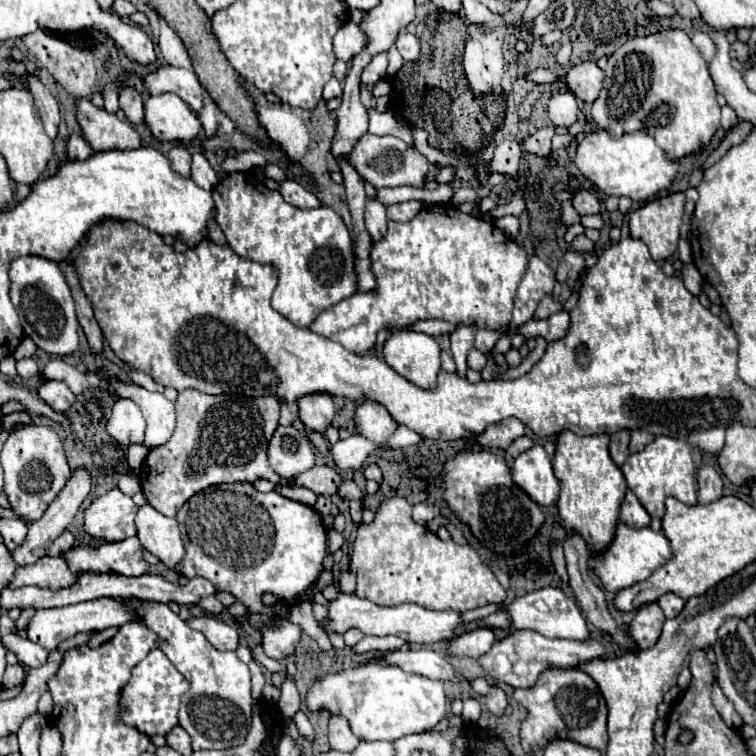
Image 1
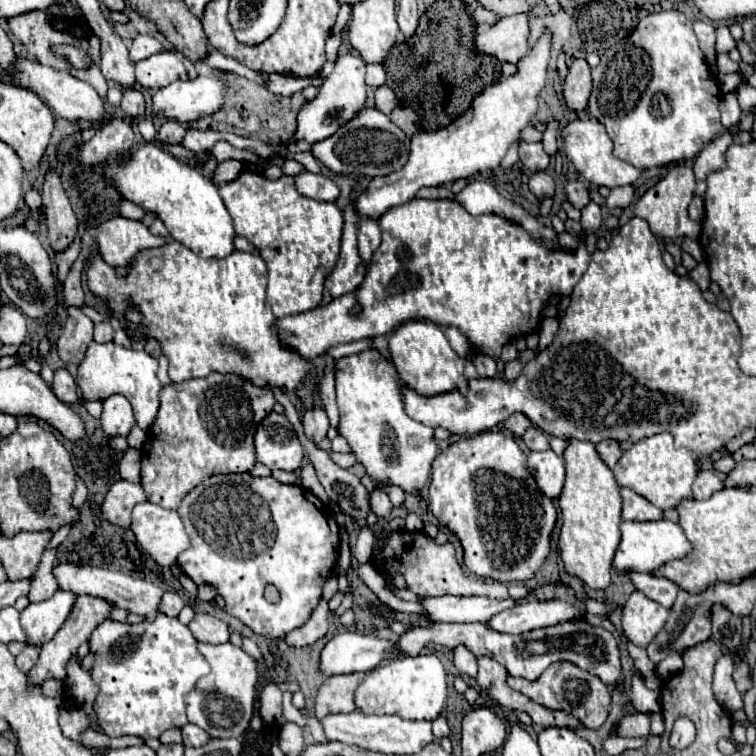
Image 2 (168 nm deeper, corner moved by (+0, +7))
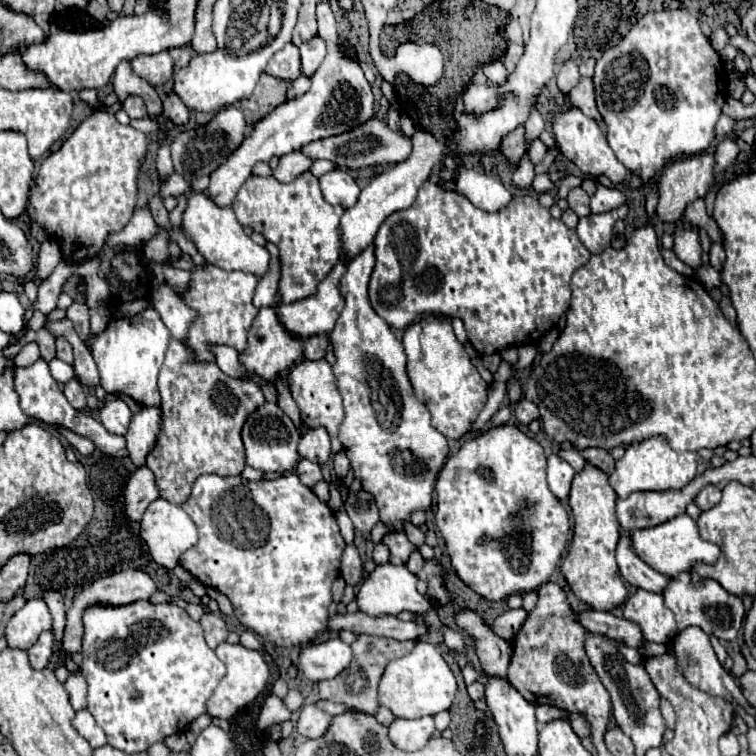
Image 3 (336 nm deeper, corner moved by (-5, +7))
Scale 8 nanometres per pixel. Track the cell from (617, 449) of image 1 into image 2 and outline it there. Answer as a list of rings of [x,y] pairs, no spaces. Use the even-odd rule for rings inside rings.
[[[603,440],[595,446],[599,458],[609,466],[613,468],[617,464],[617,460],[621,458],[621,450],[619,450],[619,442],[617,440]]]

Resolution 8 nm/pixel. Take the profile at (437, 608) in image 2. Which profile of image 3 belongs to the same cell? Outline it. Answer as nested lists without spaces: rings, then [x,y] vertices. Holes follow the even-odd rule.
[[[392,562],[380,564],[360,586],[360,592],[356,596],[358,608],[370,616],[378,616],[378,614],[394,614],[396,616],[402,610],[408,610],[414,614],[426,614],[426,612],[434,610],[434,604],[430,602],[428,596],[418,592],[416,582],[418,582],[418,576],[412,574],[406,564],[392,564]]]

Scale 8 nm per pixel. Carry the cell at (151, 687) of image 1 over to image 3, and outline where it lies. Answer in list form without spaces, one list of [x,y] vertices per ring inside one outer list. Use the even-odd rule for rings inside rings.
[[[134,602],[130,606],[92,606],[84,614],[82,672],[88,682],[88,710],[98,726],[106,732],[108,744],[126,752],[144,752],[150,744],[162,742],[166,736],[182,732],[206,712],[206,698],[218,686],[226,666],[208,648],[202,626],[194,622],[186,610],[172,604]]]

